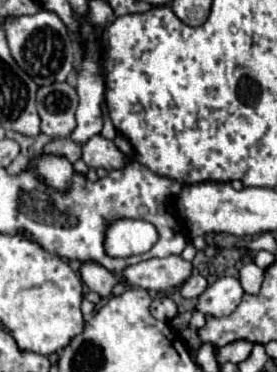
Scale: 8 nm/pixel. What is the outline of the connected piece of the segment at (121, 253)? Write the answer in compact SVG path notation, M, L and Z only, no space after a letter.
M118 218L104 232L104 248L112 258L128 258L148 252L158 240L156 228L146 220Z

